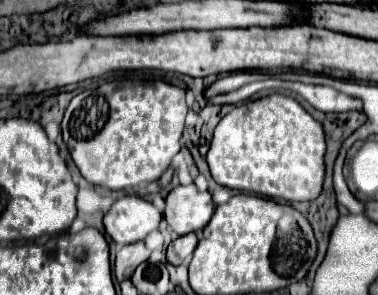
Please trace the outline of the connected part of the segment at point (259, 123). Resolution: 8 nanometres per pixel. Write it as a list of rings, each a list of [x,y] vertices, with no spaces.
[[[271,94],[233,108],[217,124],[205,156],[217,184],[267,198],[313,200],[323,188],[325,134],[293,98]]]

